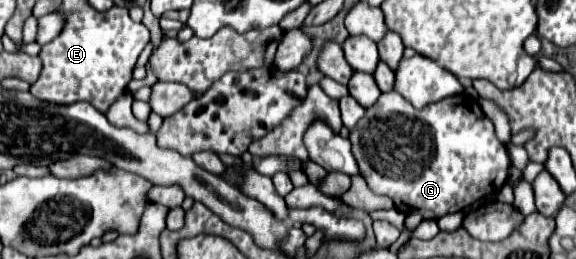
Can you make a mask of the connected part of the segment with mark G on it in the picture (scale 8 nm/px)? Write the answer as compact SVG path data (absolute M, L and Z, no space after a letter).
M396 91L382 93L376 105L366 109L366 115L350 133L352 155L360 175L376 195L386 195L404 215L420 213L424 219L440 219L446 213L458 213L482 197L496 195L508 179L510 157L506 147L494 135L492 121L482 113L478 103L462 93L444 97L424 109L414 109Z

